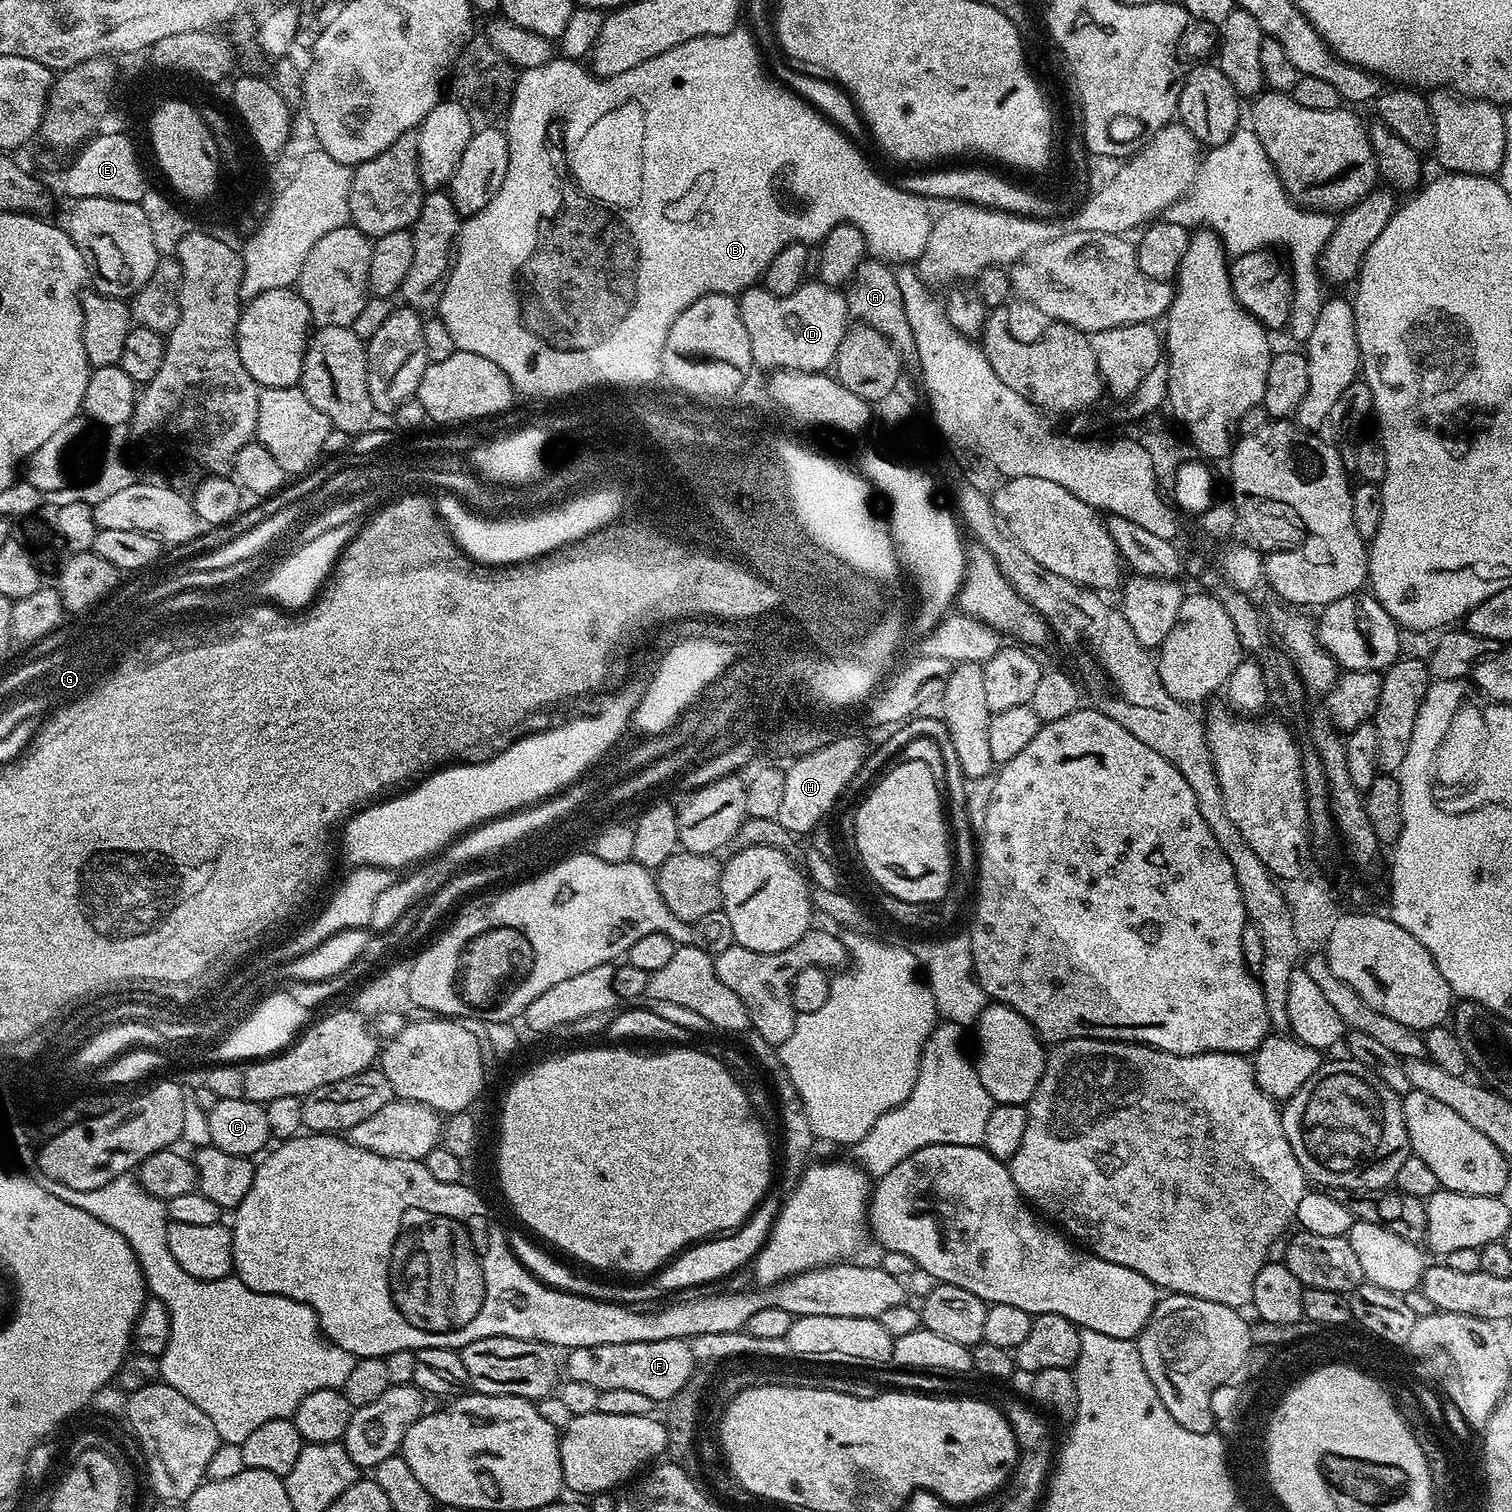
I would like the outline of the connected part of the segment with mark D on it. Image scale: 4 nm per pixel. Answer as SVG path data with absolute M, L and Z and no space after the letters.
M805 282L792 294L775 296L753 286L739 293L738 303L742 326L750 334L753 365L789 372L824 372L835 365L838 346L850 327L847 298L841 289Z

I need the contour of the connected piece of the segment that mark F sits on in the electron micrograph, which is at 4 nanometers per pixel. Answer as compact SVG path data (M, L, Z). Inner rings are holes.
M666 1338L662 1342L614 1342L606 1346L582 1346L581 1348L571 1349L563 1357L562 1368L566 1373L567 1379L574 1382L586 1382L586 1386L594 1386L599 1392L606 1390L635 1390L637 1394L646 1394L654 1402L667 1402L686 1386L688 1379L694 1375L698 1368L698 1361L692 1353L692 1345L688 1340L678 1338Z

